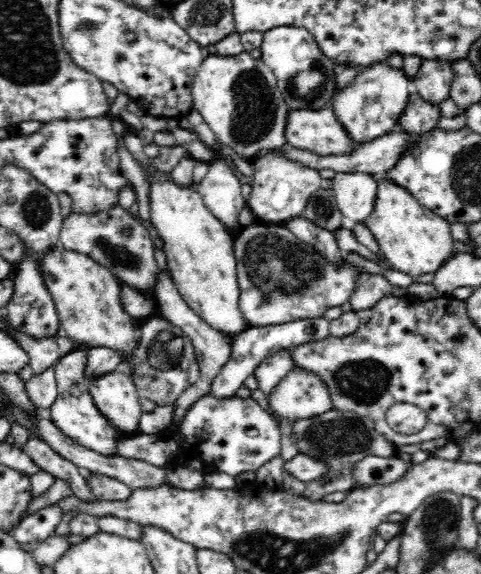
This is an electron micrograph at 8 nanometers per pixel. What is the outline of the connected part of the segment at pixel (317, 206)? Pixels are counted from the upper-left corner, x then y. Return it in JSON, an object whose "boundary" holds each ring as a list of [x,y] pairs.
{"boundary":[[[321,188],[309,198],[303,216],[318,227],[334,233],[338,228],[347,224],[335,197],[333,189]]]}

